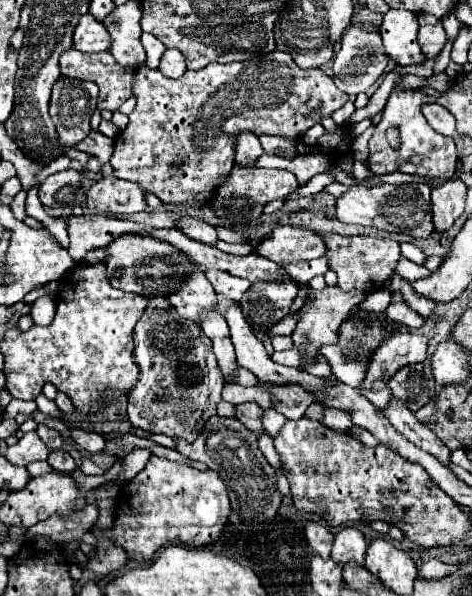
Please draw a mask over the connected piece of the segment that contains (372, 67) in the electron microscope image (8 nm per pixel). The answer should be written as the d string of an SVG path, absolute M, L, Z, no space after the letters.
M353 24L353 28L347 30L341 42L341 50L335 54L333 60L333 80L335 86L345 94L361 94L367 92L377 78L385 72L387 66L387 54L381 44L381 36L377 32L367 32L361 28L361 24Z

